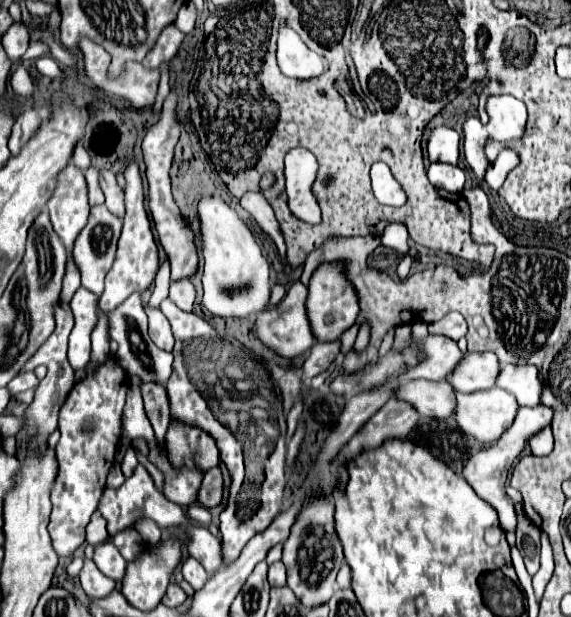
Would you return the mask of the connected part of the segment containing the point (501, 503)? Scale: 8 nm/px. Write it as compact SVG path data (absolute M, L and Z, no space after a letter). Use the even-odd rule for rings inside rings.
M547 405L521 407L521 409L517 411L517 419L513 421L513 427L509 427L509 431L505 431L505 435L503 435L497 443L493 443L493 445L489 445L489 447L481 449L479 453L475 453L475 455L467 461L465 469L463 469L463 477L467 479L467 483L471 483L471 487L475 489L475 493L477 493L481 499L485 499L485 501L497 511L499 523L501 523L501 529L503 529L503 531L513 531L513 533L515 533L515 529L517 529L517 515L515 515L515 509L513 509L513 501L511 501L511 499L507 497L507 493L505 493L505 483L507 483L509 467L513 465L513 461L515 461L517 457L521 457L521 453L523 453L523 449L527 447L529 439L531 439L533 435L537 435L539 431L543 431L545 427L549 427L551 421L553 421L553 409L547 407Z

